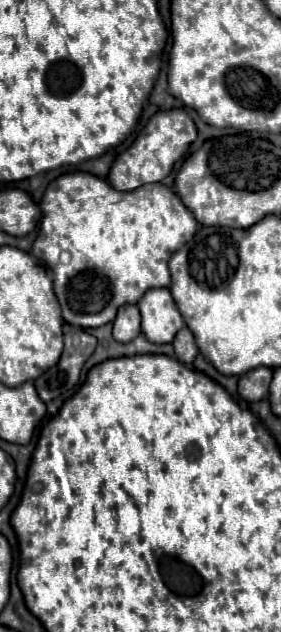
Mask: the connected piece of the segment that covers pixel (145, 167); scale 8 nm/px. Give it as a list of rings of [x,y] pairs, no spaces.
[[[185,109],[157,111],[145,125],[143,133],[135,139],[135,143],[123,155],[119,155],[119,159],[109,171],[109,183],[119,191],[133,191],[145,183],[165,179],[171,173],[175,161],[185,155],[195,137],[197,137],[195,123]]]

